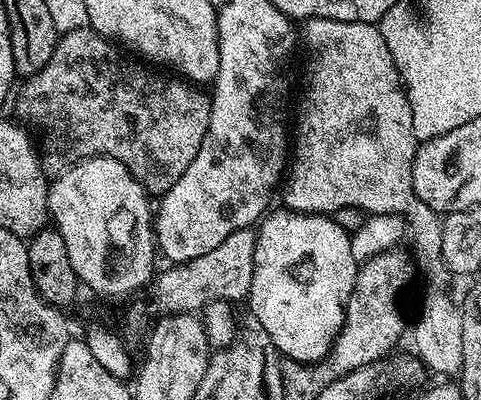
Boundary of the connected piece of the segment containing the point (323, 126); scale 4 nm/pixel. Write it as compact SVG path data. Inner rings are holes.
M315 18L309 19L307 23L303 25L302 28L302 44L305 44L308 47L308 85L304 88L304 101L300 104L300 121L296 124L296 132L294 128L294 147L290 152L290 167L286 172L286 179L282 184L282 192L284 188L284 204L283 207L287 209L289 212L306 212L309 214L335 214L338 210L342 210L343 208L361 208L365 212L365 214L371 215L398 215L406 218L407 227L410 229L410 238L412 236L412 248L411 251L414 253L414 264L418 269L419 275L420 272L424 275L424 293L420 296L420 313L416 316L416 329L411 329L410 332L410 340L412 336L412 340L416 343L416 352L415 355L418 357L418 360L421 365L425 369L428 368L432 372L437 372L440 375L440 378L456 378L459 377L460 367L462 366L462 318L460 317L460 306L459 303L454 299L452 301L452 296L448 293L448 280L450 281L450 273L446 265L444 264L444 259L442 258L442 216L441 213L435 212L430 206L426 206L423 202L418 199L418 197L414 194L414 186L412 185L412 163L414 162L414 158L416 157L416 150L418 147L418 141L416 135L414 134L414 122L412 121L412 111L410 110L410 102L408 101L408 92L406 91L406 85L403 80L400 79L400 71L396 69L396 63L394 62L394 58L390 54L390 46L386 46L386 38L382 38L382 34L380 33L379 27L376 24L367 24L366 22L358 22L355 20L354 22L342 22L341 20L317 20Z

